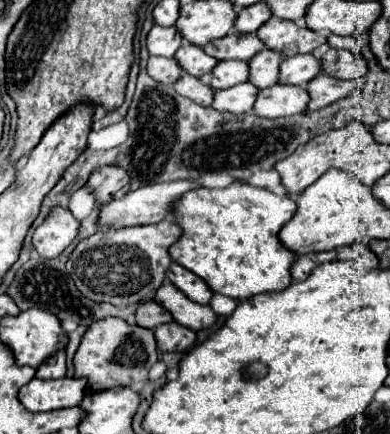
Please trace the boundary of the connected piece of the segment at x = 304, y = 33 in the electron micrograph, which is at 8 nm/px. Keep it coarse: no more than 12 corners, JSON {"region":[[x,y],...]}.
{"region":[[271,17],[257,37],[285,57],[311,53],[327,39]]}

